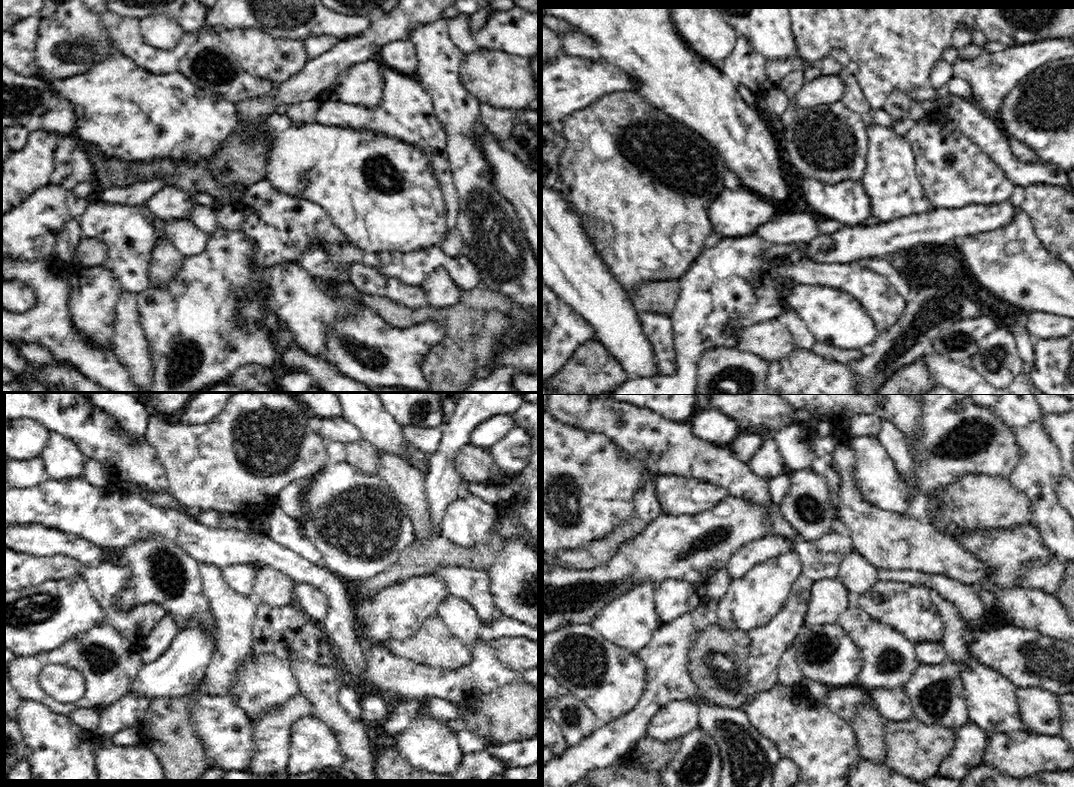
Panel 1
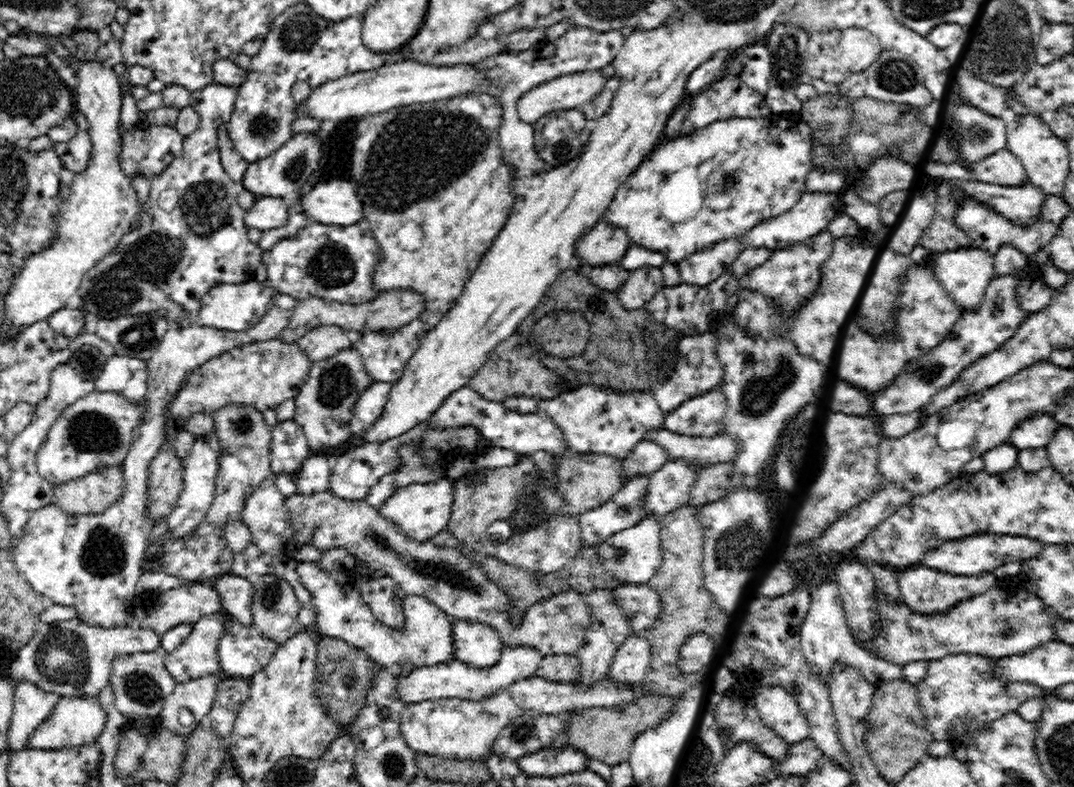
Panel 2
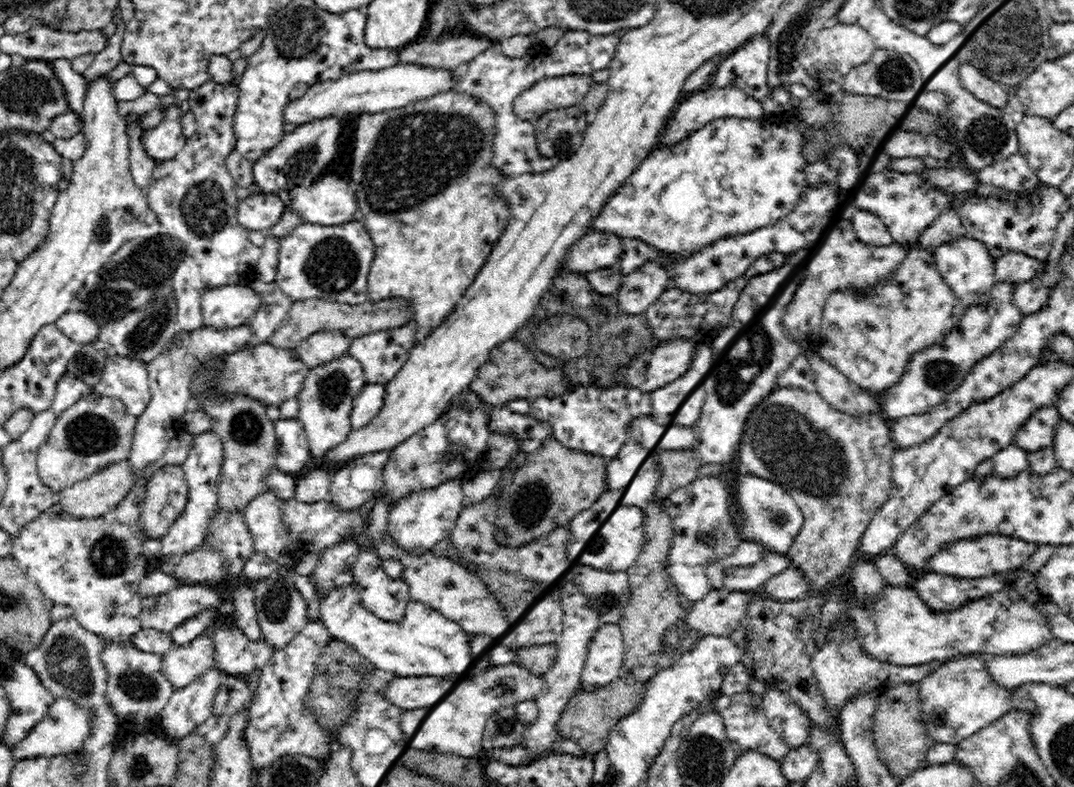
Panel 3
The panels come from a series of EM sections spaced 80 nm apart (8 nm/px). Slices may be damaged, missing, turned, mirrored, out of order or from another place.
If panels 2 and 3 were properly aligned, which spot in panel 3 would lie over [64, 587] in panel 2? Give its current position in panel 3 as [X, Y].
[65, 589]

